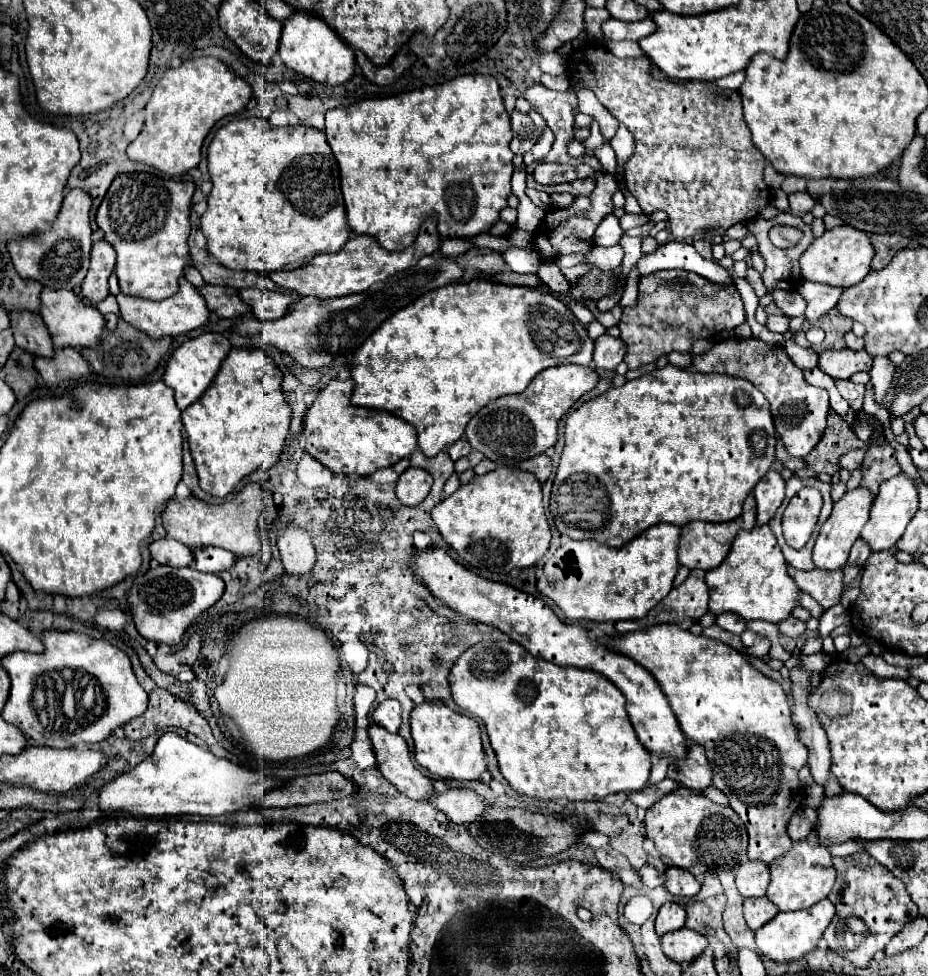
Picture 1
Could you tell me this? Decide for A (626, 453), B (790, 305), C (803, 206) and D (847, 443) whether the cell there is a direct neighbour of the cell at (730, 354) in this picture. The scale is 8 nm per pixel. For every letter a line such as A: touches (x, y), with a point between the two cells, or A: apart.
A: touches (751, 384)
B: apart
C: apart
D: touches (820, 436)

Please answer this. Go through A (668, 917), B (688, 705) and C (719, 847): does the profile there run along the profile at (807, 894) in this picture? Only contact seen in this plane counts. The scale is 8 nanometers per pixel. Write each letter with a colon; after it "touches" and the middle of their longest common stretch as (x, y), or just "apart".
A: apart
B: touches (783, 855)
C: apart

